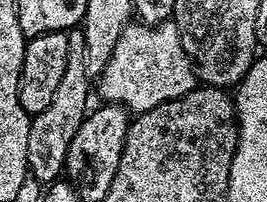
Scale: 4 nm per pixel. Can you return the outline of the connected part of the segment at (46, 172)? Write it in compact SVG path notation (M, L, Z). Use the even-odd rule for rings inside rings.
M72 30L67 40L71 51L67 55L65 77L61 77L61 85L57 85L57 93L53 93L53 101L49 101L49 106L40 115L32 118L29 129L27 166L35 180L44 185L56 182L64 174L63 162L69 149L69 141L73 141L73 133L77 133L89 111L87 89L90 85L92 88L93 83L86 69L86 41L82 30Z

